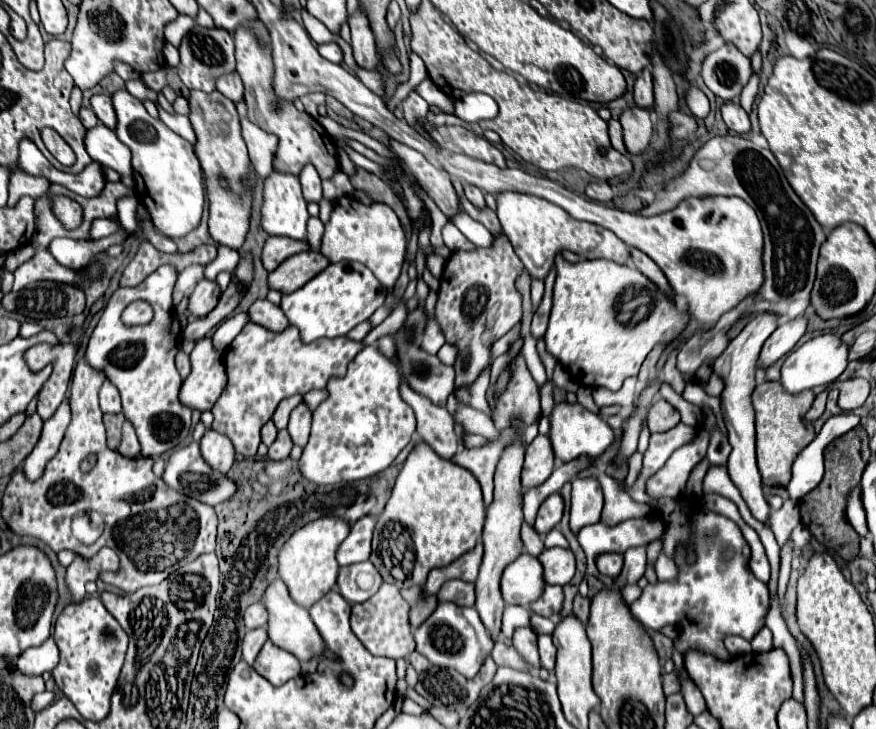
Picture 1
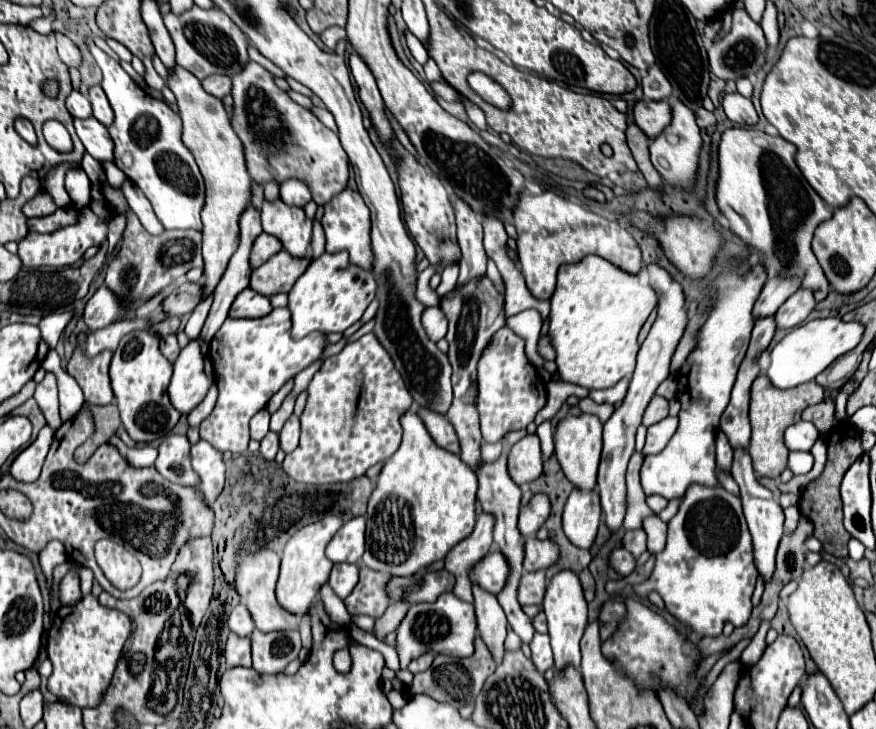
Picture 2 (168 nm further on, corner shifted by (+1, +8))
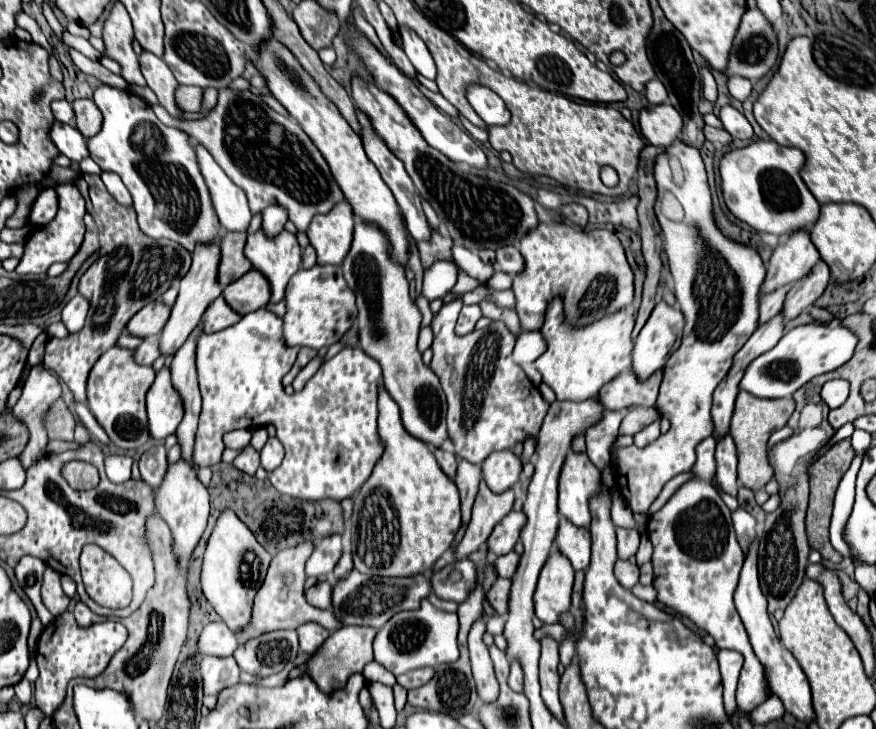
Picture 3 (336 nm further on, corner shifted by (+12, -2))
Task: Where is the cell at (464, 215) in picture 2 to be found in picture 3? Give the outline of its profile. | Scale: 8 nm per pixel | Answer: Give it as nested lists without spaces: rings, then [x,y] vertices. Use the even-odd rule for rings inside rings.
[[[460,298],[444,304],[440,312],[432,318],[432,332],[434,332],[434,342],[432,342],[432,352],[434,358],[430,362],[430,368],[438,374],[442,382],[442,390],[448,398],[448,436],[454,446],[454,454],[458,458],[466,458],[474,464],[484,462],[492,452],[496,450],[506,450],[512,448],[516,442],[522,442],[528,434],[538,434],[540,424],[548,412],[548,404],[538,392],[538,388],[526,378],[524,370],[514,364],[512,360],[512,350],[514,350],[514,334],[506,328],[504,322],[492,322],[490,326],[482,330],[474,330],[468,336],[456,336],[454,334],[454,324],[457,322],[463,307]]]

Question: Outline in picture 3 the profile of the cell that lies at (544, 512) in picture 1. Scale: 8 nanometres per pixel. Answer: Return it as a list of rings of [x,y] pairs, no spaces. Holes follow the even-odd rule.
[[[510,512],[500,524],[496,524],[492,536],[488,538],[488,550],[494,556],[502,556],[514,550],[514,544],[520,540],[520,530],[526,524],[524,512]]]

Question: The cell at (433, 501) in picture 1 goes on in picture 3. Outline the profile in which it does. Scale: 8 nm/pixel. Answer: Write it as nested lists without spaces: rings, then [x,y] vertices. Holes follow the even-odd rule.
[[[380,388],[378,410],[380,410],[378,434],[386,442],[386,452],[374,466],[372,476],[354,496],[352,556],[354,556],[354,568],[362,574],[404,578],[430,570],[434,562],[452,546],[454,536],[462,524],[460,494],[456,484],[438,466],[430,446],[404,430],[404,424],[400,420],[400,408],[396,408],[396,402],[388,396],[384,388]]]

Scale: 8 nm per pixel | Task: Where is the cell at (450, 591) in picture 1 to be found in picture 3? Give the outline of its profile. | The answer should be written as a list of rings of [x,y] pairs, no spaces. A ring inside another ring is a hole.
[[[352,570],[344,580],[340,580],[334,586],[332,610],[342,626],[358,624],[358,626],[382,628],[394,614],[420,608],[420,602],[428,598],[430,592],[432,592],[432,584],[424,574],[416,574],[410,578],[380,578],[380,576],[366,576]]]

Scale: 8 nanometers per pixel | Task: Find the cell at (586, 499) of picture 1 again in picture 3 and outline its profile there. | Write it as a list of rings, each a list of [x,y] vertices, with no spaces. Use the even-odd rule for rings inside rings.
[[[560,518],[556,548],[564,554],[574,570],[586,570],[590,564],[590,530],[578,528],[568,518]]]

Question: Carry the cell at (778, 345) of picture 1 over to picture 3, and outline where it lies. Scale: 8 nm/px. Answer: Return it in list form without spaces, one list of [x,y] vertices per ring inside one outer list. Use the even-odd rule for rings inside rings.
[[[820,260],[816,268],[812,268],[812,272],[804,276],[804,280],[798,280],[786,294],[786,300],[782,306],[784,320],[786,322],[794,320],[806,306],[812,306],[822,296],[824,288],[828,286],[828,280],[830,280],[828,266]]]

